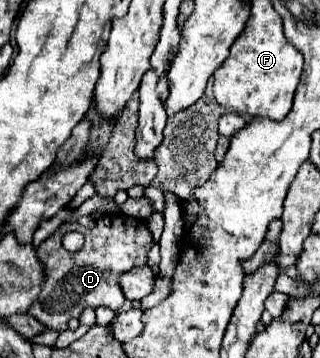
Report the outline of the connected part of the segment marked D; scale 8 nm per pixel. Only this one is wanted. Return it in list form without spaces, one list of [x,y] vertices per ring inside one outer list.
[[[122,212],[96,220],[96,226],[92,230],[80,228],[84,234],[84,246],[78,252],[68,252],[62,246],[62,236],[70,230],[78,232],[78,224],[62,224],[36,248],[36,256],[44,266],[46,278],[38,302],[34,302],[34,306],[28,310],[28,314],[42,322],[46,328],[58,332],[64,332],[68,328],[68,320],[78,318],[88,306],[106,306],[116,312],[126,300],[118,286],[118,276],[134,266],[146,266],[146,254],[152,248],[152,234],[146,224]]]

